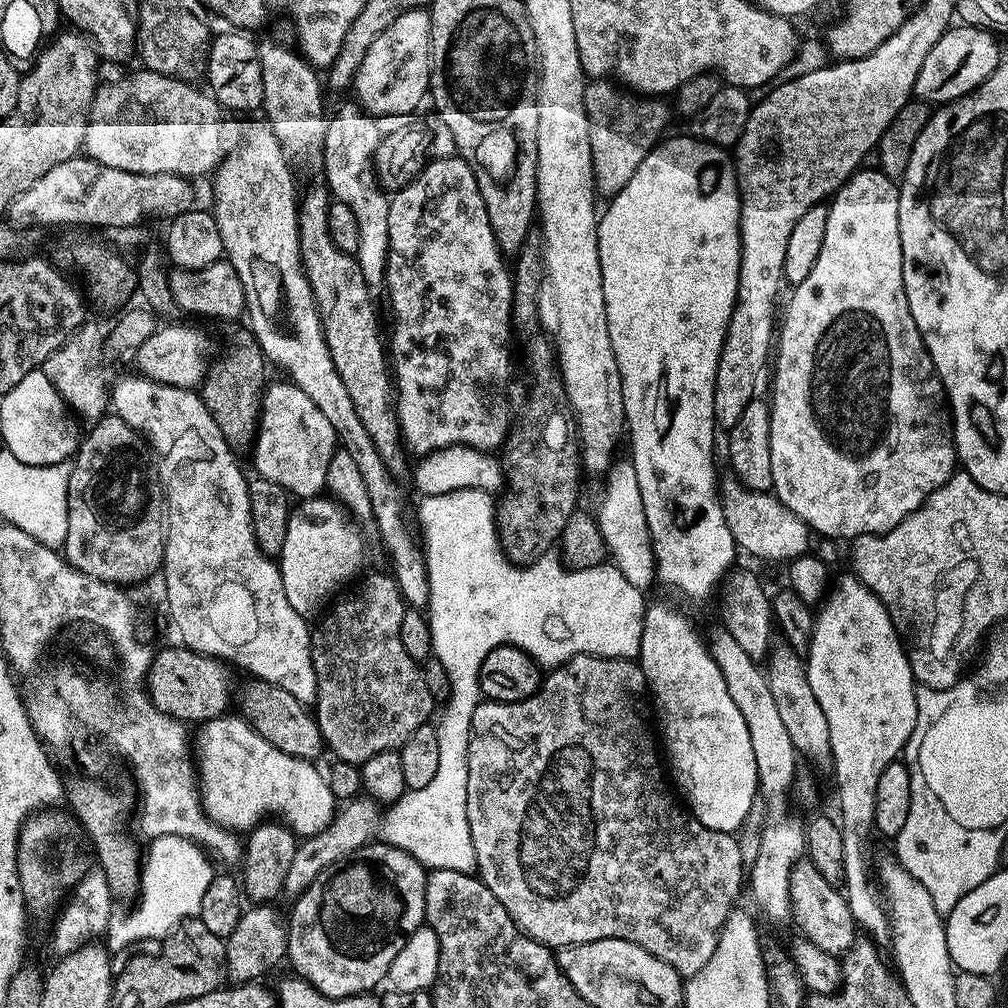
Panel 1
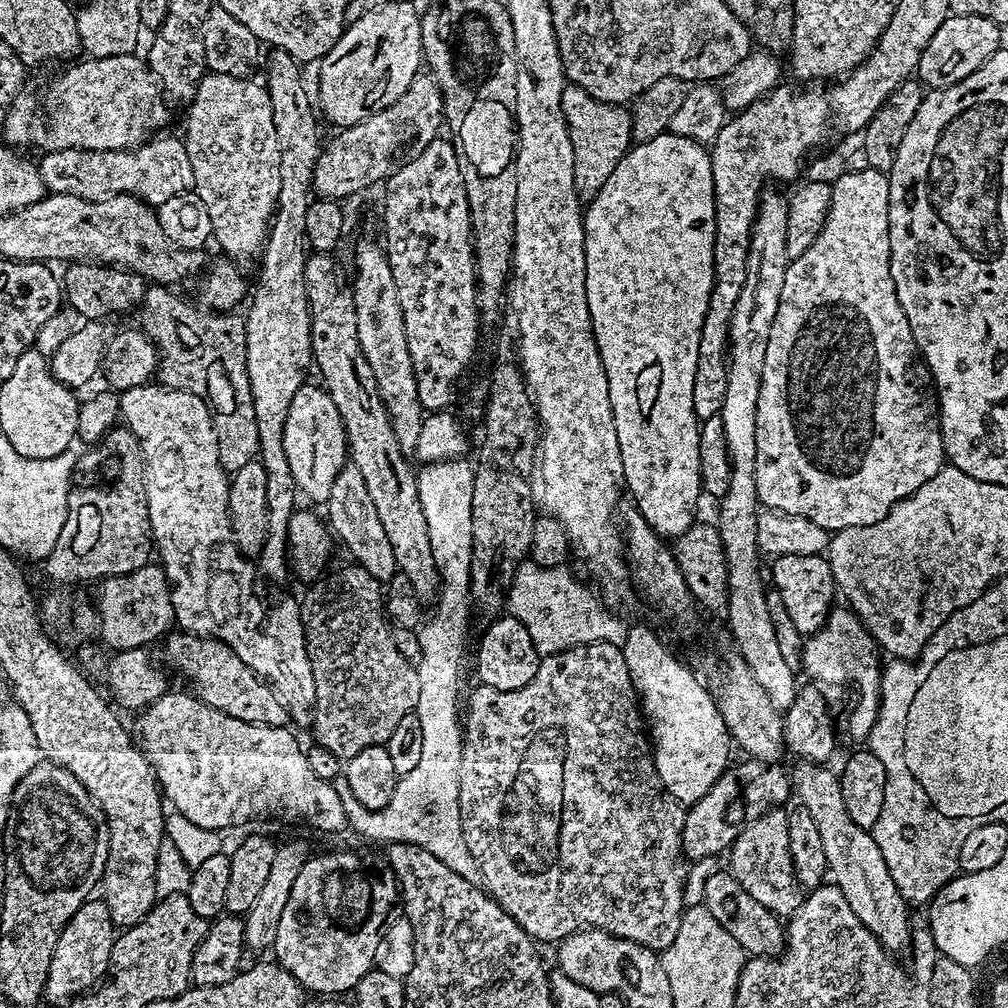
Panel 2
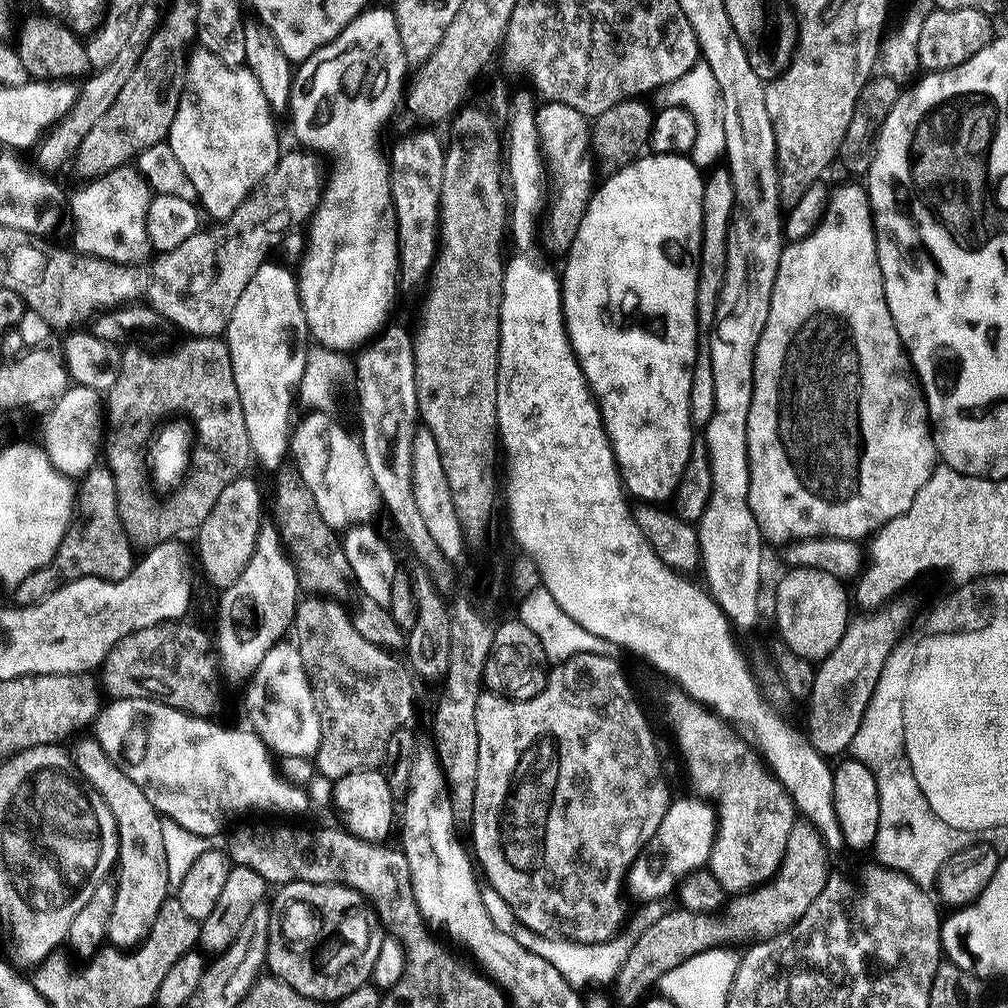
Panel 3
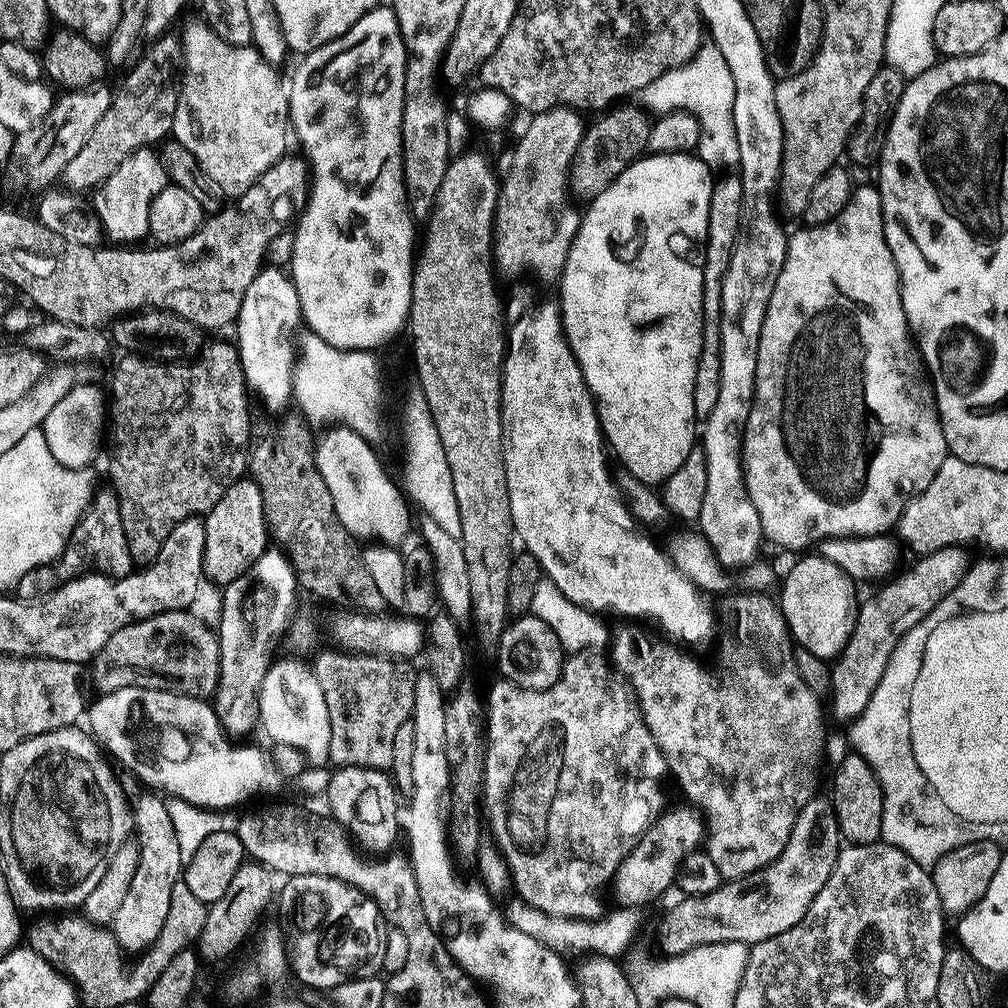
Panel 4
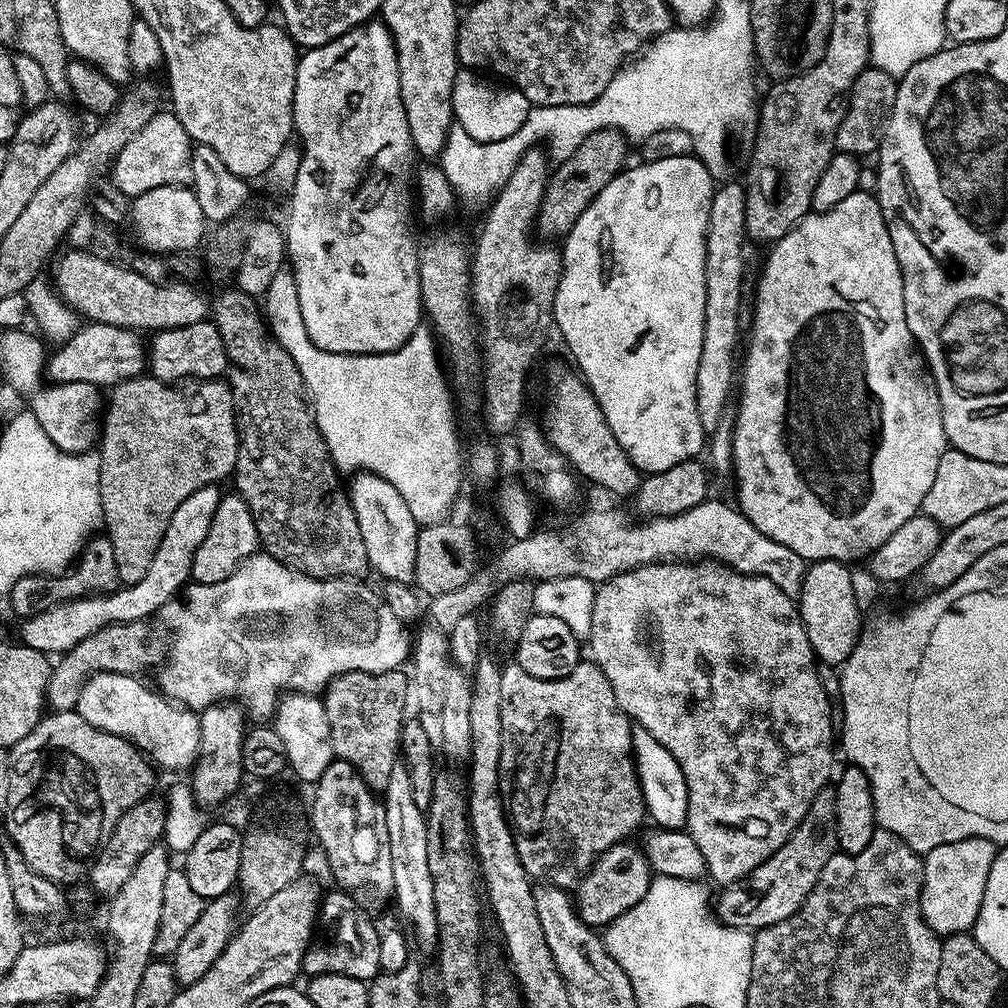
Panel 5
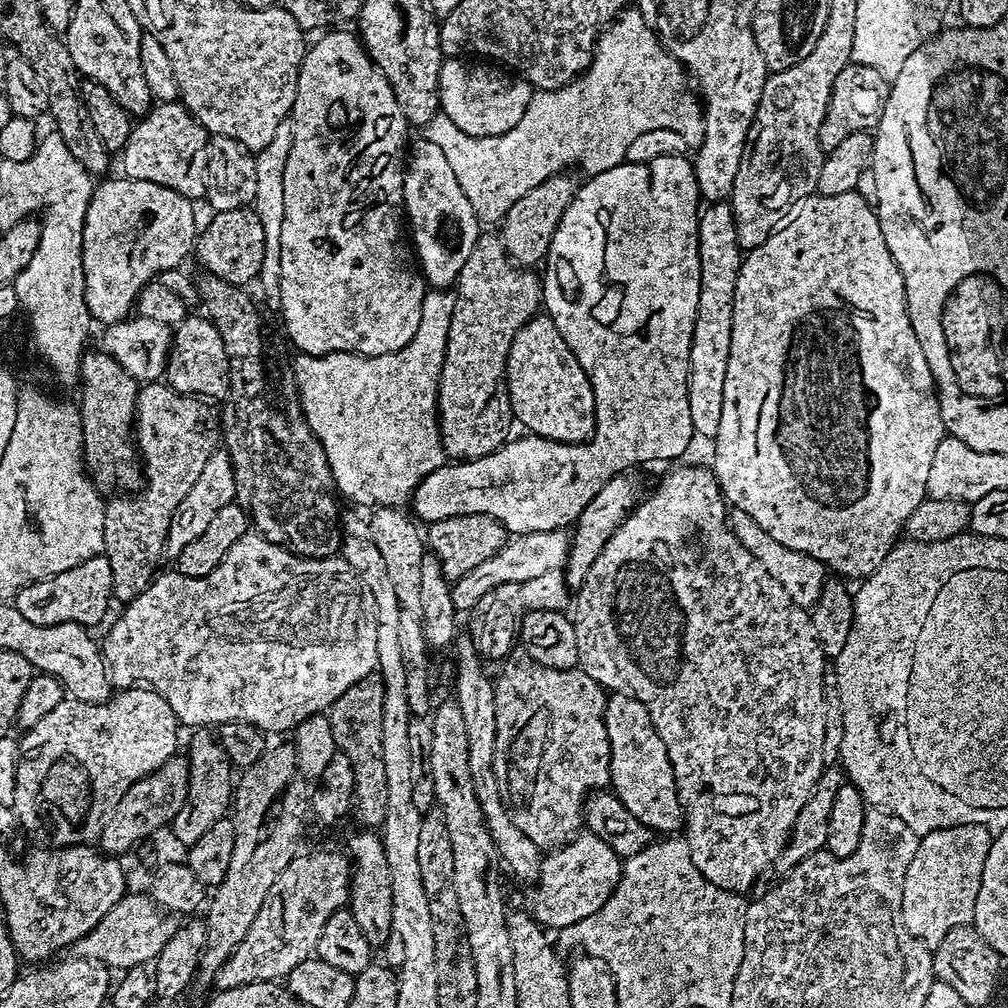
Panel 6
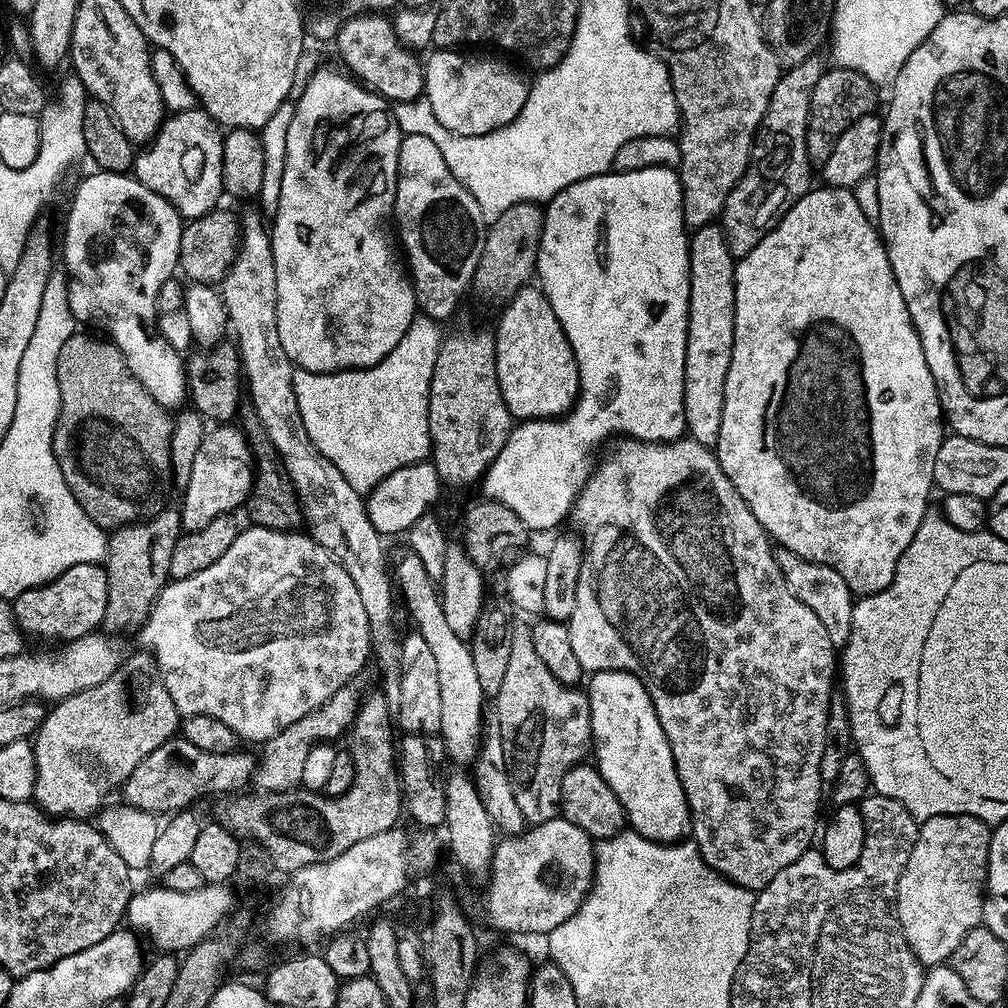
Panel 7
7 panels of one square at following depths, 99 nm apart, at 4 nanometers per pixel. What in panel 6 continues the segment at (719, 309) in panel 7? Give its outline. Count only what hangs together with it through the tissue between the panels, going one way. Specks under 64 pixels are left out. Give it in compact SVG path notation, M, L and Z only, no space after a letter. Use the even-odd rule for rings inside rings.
M712 202L701 211L698 250L700 293L694 318L694 334L690 342L688 401L693 433L697 437L714 438L718 434L718 426L722 426L722 390L726 387L726 366L730 362L730 334L734 326L734 286L738 282L742 259L731 203Z

